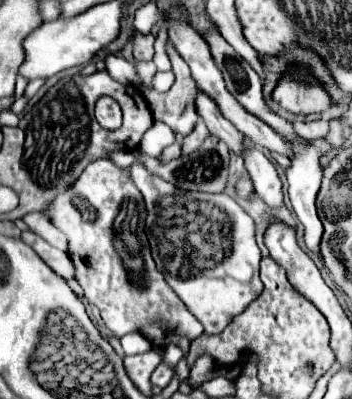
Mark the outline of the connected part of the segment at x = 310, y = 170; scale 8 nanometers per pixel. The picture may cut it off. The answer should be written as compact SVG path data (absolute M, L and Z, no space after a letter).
M313 140L313 146L305 148L295 144L297 158L293 158L291 168L287 170L289 180L289 198L293 204L293 210L301 224L305 226L305 244L309 250L319 252L319 240L321 240L321 220L315 210L315 198L321 186L321 168L319 168L319 156L327 150L331 150L327 140Z

